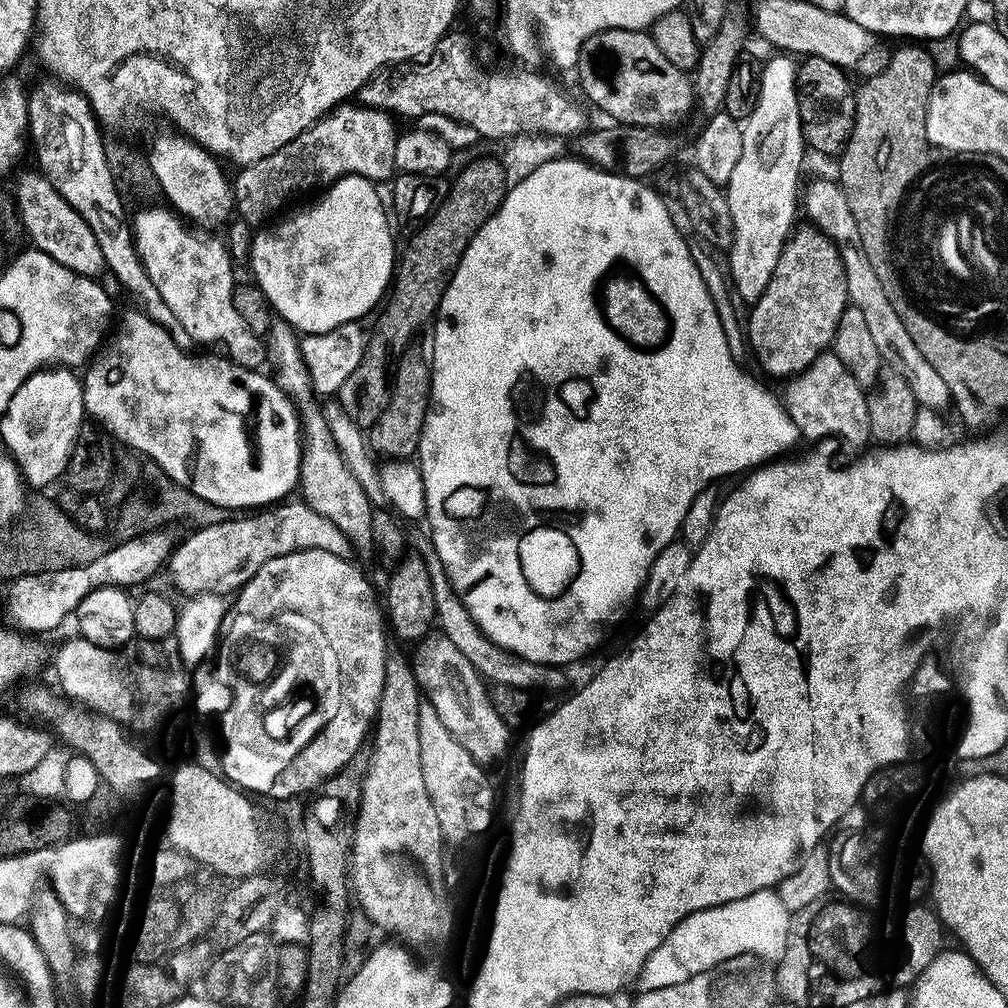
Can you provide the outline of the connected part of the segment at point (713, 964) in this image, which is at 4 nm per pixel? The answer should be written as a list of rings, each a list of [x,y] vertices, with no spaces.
[[[772,890],[694,914],[675,928],[659,952],[652,957],[646,969],[647,987],[651,991],[661,992],[693,983],[700,978],[696,976],[704,976],[714,971],[719,964],[736,960],[739,956],[761,956],[764,960],[783,961],[784,955],[788,953],[792,918],[793,913],[782,906],[779,895]]]

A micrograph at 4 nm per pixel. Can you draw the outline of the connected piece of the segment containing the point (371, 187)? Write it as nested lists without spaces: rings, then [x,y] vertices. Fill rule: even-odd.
[[[343,176],[309,208],[286,217],[281,224],[273,223],[255,233],[251,279],[271,304],[273,313],[292,325],[297,333],[317,336],[363,321],[363,316],[374,311],[380,299],[380,303],[385,299],[398,267],[398,251],[392,237],[394,224],[389,209],[385,201],[384,204],[380,201],[376,188],[373,181],[361,176]]]

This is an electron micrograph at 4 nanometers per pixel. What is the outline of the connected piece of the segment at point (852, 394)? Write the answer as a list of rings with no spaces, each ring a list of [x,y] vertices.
[[[836,355],[819,356],[802,375],[795,377],[787,388],[788,417],[795,422],[805,441],[828,440],[833,436],[852,448],[860,448],[872,440],[866,389],[850,375],[846,366],[842,366]]]

